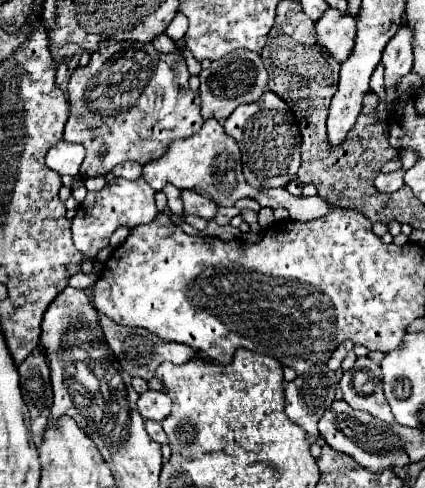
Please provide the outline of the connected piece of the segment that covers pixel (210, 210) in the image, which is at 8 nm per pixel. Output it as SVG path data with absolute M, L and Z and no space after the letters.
M184 190L182 192L182 202L184 202L186 214L196 214L204 220L214 220L216 218L218 206L210 198L204 198L200 194L192 194L190 190Z

